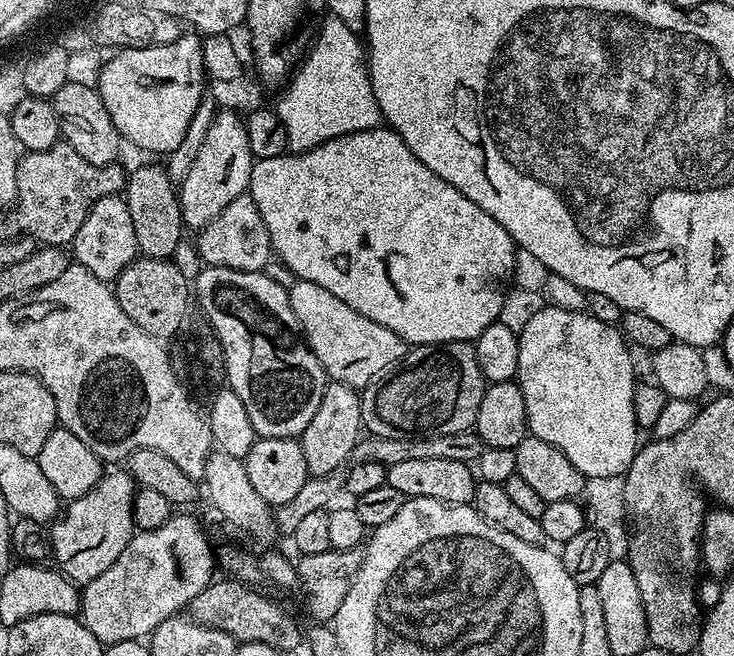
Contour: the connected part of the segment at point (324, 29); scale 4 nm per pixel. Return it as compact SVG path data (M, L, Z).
M328 18L322 24L306 55L283 85L280 101L274 104L282 126L286 126L288 146L293 153L308 152L327 140L379 128L382 124L380 107L370 86L361 37L335 18Z

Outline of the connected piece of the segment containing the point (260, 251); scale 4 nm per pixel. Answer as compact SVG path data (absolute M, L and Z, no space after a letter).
M245 194L234 198L218 218L214 218L205 228L199 229L196 248L200 251L203 263L208 266L222 266L247 272L262 272L269 266L268 259L273 259L270 234L258 206L254 206L251 195Z

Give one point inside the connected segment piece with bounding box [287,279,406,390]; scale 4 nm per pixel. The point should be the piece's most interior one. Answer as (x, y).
(353, 351)

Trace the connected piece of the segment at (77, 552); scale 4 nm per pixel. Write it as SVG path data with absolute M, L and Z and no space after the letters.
M126 470L105 471L93 488L77 500L67 501L50 528L50 556L55 567L77 586L85 586L105 573L134 535L132 507L137 483Z

